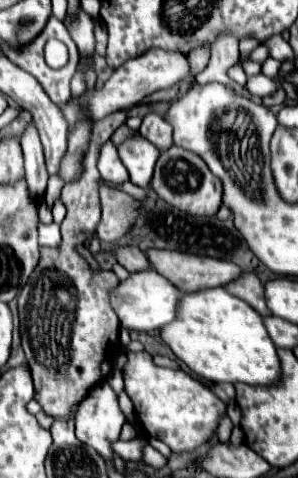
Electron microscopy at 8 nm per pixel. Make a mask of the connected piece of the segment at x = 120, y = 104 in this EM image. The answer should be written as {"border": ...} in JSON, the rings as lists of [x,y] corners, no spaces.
{"border":[[[149,49],[141,57],[133,57],[133,59],[125,61],[119,69],[115,69],[113,75],[109,77],[109,81],[103,85],[103,89],[97,89],[91,95],[87,95],[87,93],[81,95],[81,103],[73,101],[73,103],[63,105],[63,113],[65,113],[65,119],[69,125],[73,125],[81,117],[91,117],[93,121],[99,121],[113,111],[129,109],[131,105],[141,103],[147,95],[151,95],[155,91],[173,87],[177,81],[183,81],[189,75],[191,75],[191,69],[189,69],[187,55],[177,53],[177,51],[165,51],[165,49]]]}

